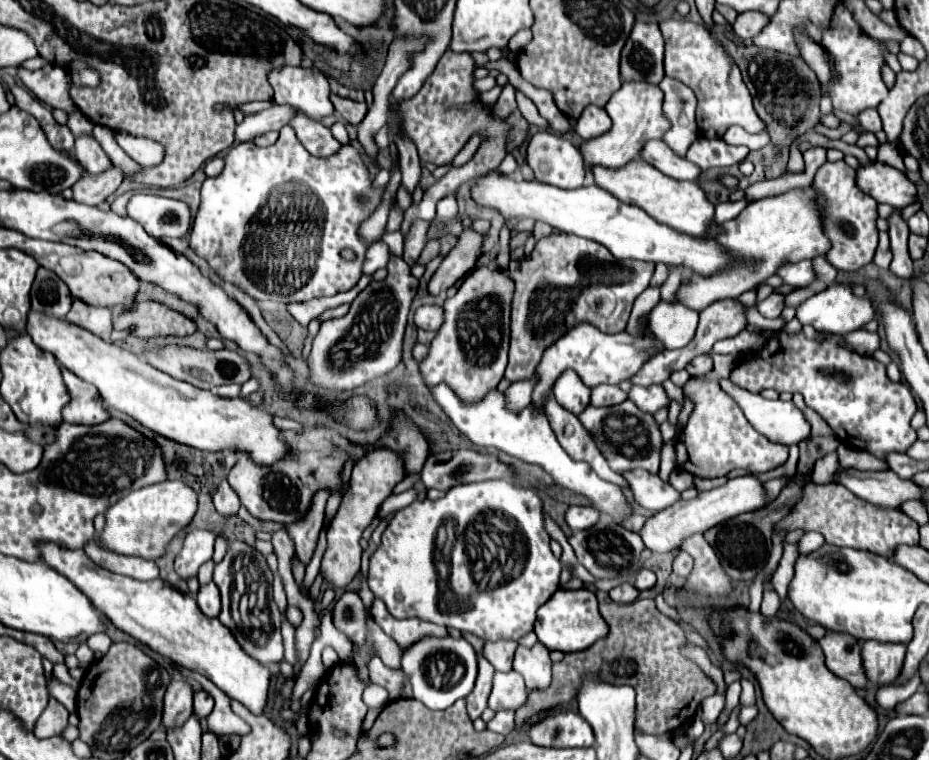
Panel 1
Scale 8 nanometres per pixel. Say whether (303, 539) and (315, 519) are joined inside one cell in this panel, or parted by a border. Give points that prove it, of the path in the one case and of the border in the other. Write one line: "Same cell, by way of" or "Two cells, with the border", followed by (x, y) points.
Same cell, by way of (301, 534)

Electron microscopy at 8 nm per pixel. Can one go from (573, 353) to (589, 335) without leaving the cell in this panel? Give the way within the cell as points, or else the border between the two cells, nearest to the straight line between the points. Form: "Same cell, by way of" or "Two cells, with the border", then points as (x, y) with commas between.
Same cell, by way of (581, 344)

